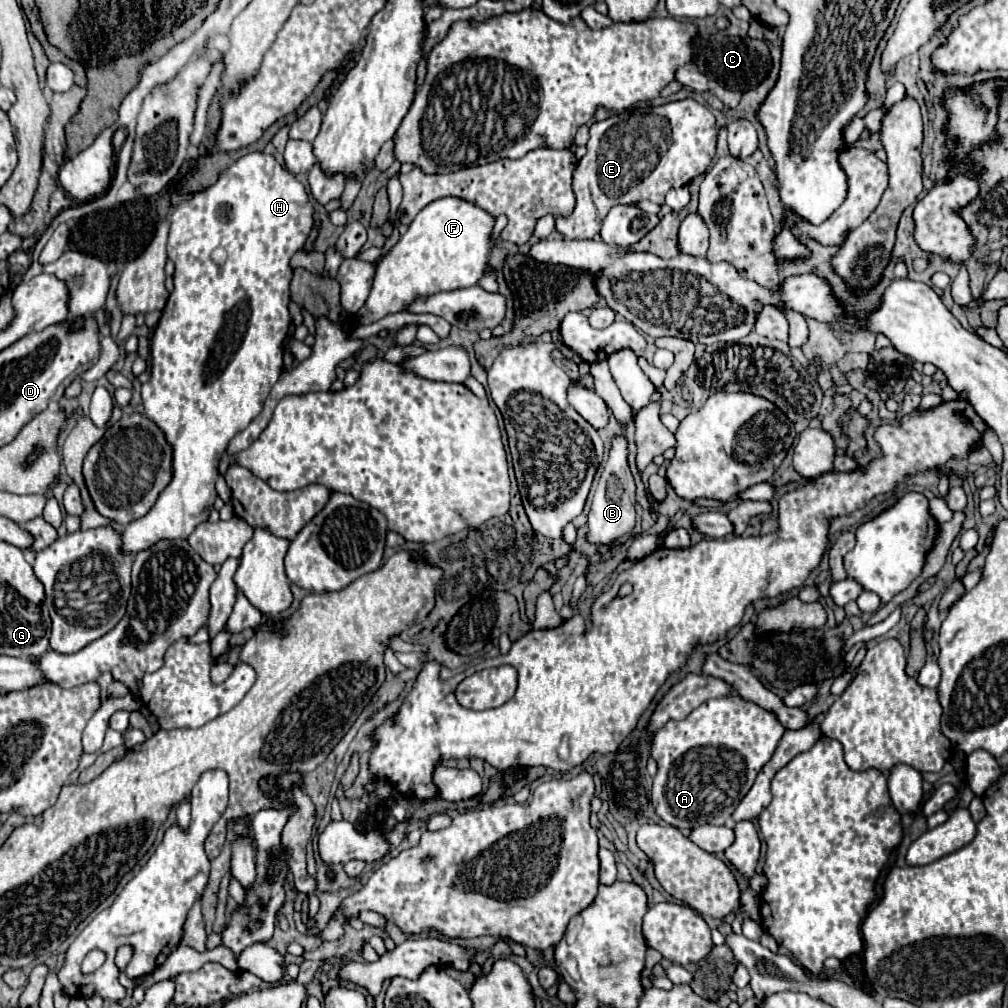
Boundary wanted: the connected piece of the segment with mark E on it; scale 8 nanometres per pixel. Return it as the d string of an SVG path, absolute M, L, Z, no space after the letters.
M686 98L678 102L670 102L666 106L656 106L648 110L636 108L622 114L614 114L602 122L594 122L590 126L590 140L586 144L588 152L580 160L578 168L574 170L574 194L576 194L576 208L570 216L556 218L556 230L566 238L586 240L600 232L602 220L608 210L616 204L632 204L636 200L652 200L654 204L662 206L664 196L676 184L688 184L698 174L706 172L718 142L718 128L716 118L704 104Z

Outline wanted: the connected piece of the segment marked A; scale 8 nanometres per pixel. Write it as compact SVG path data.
M738 692L722 698L712 698L698 706L684 720L668 720L656 734L652 756L658 762L658 774L652 786L652 804L656 814L674 828L696 828L700 824L722 826L730 820L740 800L752 788L762 766L772 758L786 728L780 726L774 712L744 700Z

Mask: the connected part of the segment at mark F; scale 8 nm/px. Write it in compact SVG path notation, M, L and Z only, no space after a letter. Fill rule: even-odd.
M446 196L430 202L418 212L398 244L380 260L372 292L358 312L360 322L372 324L386 314L406 310L418 296L478 284L486 274L492 252L492 228L494 216L468 200Z

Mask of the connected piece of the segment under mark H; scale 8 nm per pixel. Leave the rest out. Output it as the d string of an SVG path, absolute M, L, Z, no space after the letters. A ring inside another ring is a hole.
M252 152L242 156L240 160L236 160L232 166L228 166L222 176L218 178L218 182L210 188L206 188L204 192L196 192L196 194L178 194L174 190L172 194L172 214L170 214L170 238L168 238L168 258L176 264L176 272L174 272L174 292L170 294L164 310L162 310L162 318L152 334L152 346L150 346L150 356L152 356L152 370L150 370L150 380L146 384L142 384L142 402L144 402L144 414L158 424L158 428L162 428L166 440L170 440L170 446L174 448L174 456L172 456L172 480L170 484L160 492L156 504L152 506L152 510L126 524L120 532L120 540L122 540L122 552L136 556L138 552L154 546L158 540L174 540L174 538L188 538L192 534L192 530L208 520L208 514L212 510L214 498L216 498L216 490L214 490L214 482L220 476L218 472L218 462L222 458L222 454L228 448L228 442L242 432L250 420L254 420L260 410L262 404L268 396L268 392L272 390L272 386L276 384L280 372L282 372L282 340L286 338L288 326L290 326L290 314L288 314L288 302L290 302L290 294L288 294L288 286L292 280L292 268L290 268L290 258L294 252L302 250L308 234L312 230L312 206L308 202L306 190L304 186L294 178L294 174L290 174L286 168L282 168L274 156L270 154L262 154L262 152ZM222 250L226 258L214 260L214 252Z

